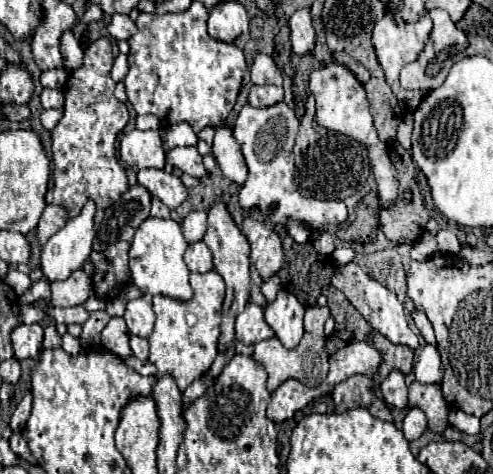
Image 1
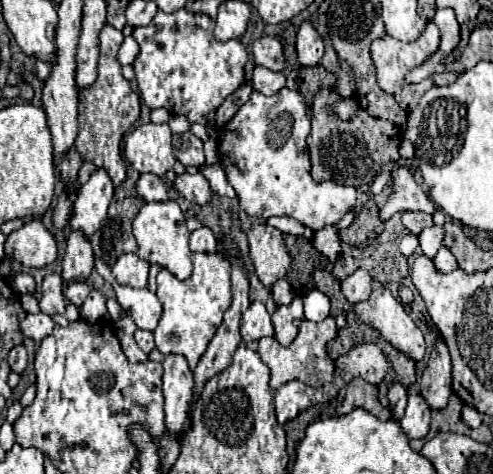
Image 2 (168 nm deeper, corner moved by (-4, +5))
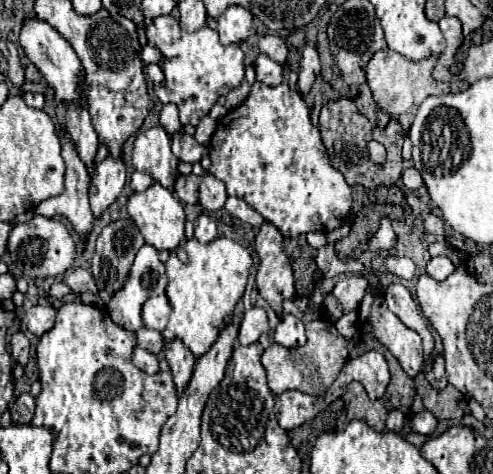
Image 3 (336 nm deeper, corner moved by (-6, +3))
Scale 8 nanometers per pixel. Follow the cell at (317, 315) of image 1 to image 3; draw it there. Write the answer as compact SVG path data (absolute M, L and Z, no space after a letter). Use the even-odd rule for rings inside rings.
M326 319L310 321L310 323L306 323L306 333L308 333L308 341L304 347L286 349L286 347L274 343L264 351L260 361L268 373L268 387L274 395L280 395L288 389L296 389L296 391L310 393L310 395L324 395L326 389L340 375L340 371L348 359L348 347L346 347L346 339L336 331L334 323L326 321Z

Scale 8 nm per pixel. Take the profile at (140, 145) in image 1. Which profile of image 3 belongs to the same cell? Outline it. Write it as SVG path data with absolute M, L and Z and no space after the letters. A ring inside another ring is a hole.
M152 127L140 133L134 141L132 163L136 171L148 173L162 187L172 187L172 171L178 165L178 159L170 151L170 137L162 127Z

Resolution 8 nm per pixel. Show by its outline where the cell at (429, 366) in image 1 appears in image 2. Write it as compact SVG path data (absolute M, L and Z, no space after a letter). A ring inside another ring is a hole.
M410 393L408 407L404 417L400 419L404 433L410 439L422 439L430 427L430 405L420 393Z

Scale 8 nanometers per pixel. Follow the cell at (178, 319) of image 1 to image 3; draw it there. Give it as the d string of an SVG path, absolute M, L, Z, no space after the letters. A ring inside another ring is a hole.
M192 237L182 243L182 249L188 255L188 263L182 263L176 253L170 253L170 259L166 261L166 295L174 311L170 315L168 327L162 331L162 337L182 339L194 357L200 357L218 339L220 331L232 321L234 309L246 289L252 257L240 243L228 237L216 237L210 243L200 243Z

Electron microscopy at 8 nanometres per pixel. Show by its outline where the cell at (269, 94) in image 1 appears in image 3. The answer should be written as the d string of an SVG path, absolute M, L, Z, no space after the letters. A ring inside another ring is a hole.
M260 53L254 67L256 67L256 79L258 81L264 81L266 85L282 83L282 65L272 61L268 55Z

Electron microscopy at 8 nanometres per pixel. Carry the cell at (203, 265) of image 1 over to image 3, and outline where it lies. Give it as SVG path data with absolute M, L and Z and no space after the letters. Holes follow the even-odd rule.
M200 213L194 221L194 237L200 241L200 243L208 243L212 239L216 239L216 223L210 215L206 213Z

